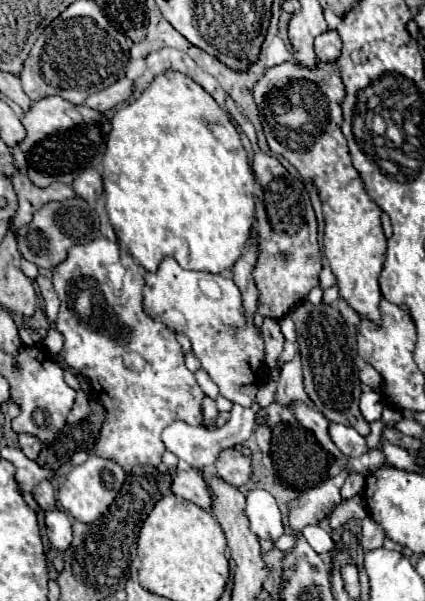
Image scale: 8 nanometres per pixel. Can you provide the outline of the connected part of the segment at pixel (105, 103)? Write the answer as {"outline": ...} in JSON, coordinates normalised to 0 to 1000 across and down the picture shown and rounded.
{"outline":[[[278,131],[268,141],[249,145],[245,151],[231,151],[226,158],[212,158],[198,168],[198,175],[221,181],[221,185],[245,188],[245,185],[273,178],[278,171],[296,168],[306,161],[306,155],[311,155],[311,138],[301,131]]]}

